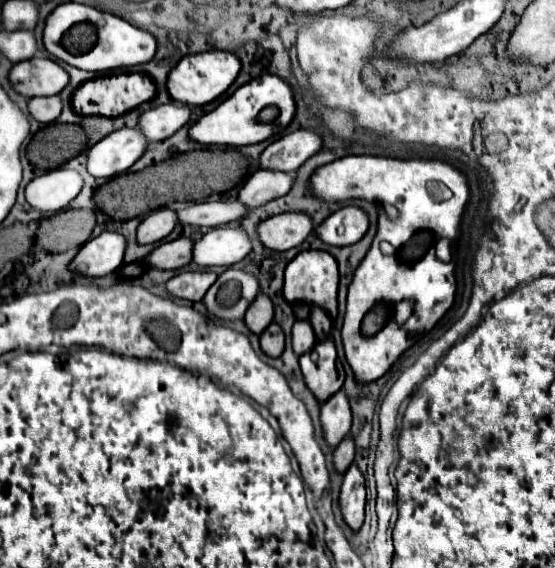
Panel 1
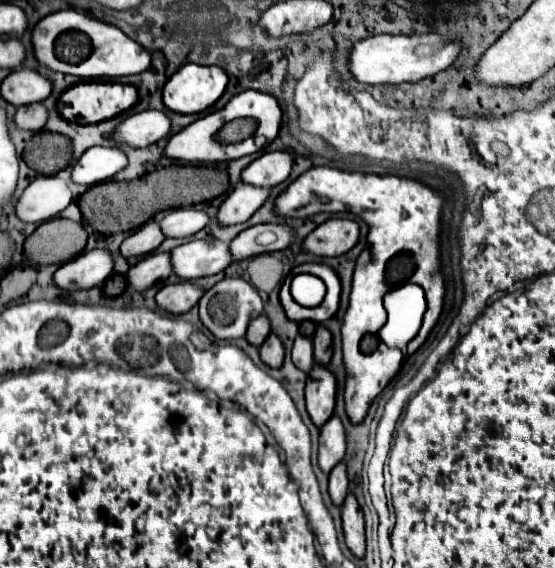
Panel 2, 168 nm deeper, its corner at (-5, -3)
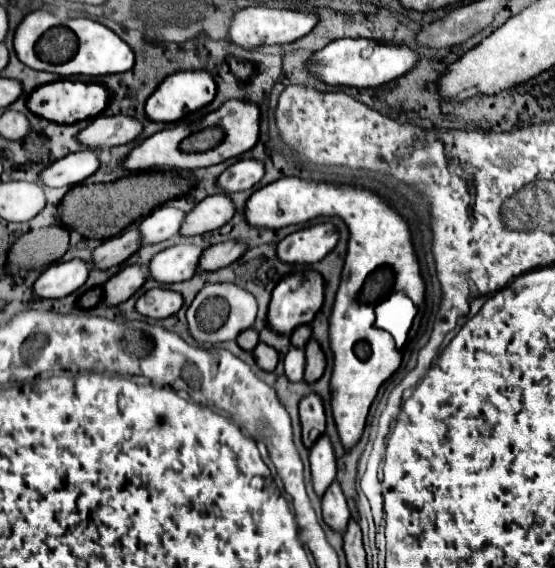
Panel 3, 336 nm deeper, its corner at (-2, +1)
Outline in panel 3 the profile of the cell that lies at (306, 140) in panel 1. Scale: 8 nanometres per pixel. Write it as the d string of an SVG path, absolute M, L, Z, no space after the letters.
M239 160L235 164L231 164L217 180L217 186L227 192L241 192L241 190L249 190L253 188L261 178L263 178L265 170L263 170L263 162L259 160Z

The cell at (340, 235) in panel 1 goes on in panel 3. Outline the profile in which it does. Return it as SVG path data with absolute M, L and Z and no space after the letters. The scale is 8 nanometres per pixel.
M315 224L297 230L277 244L277 256L287 264L315 264L337 244L337 232L331 224Z

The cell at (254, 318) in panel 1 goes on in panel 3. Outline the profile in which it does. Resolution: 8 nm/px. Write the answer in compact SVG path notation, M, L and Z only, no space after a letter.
M253 328L241 332L241 336L237 336L237 344L239 344L245 352L251 352L251 350L259 344L259 340L257 340L257 332L253 332Z

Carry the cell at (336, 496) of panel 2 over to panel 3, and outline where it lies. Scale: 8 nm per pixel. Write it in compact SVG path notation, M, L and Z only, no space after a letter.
M333 482L329 486L329 490L325 492L325 496L321 500L321 508L323 508L325 524L331 530L343 534L347 530L347 522L349 522L349 508L347 508L345 496L343 496L343 492L341 492L337 482Z

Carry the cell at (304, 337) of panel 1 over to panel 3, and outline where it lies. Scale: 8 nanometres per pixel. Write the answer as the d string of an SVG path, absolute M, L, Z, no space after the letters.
M291 348L285 356L285 376L293 382L303 380L305 370L305 352L301 348Z

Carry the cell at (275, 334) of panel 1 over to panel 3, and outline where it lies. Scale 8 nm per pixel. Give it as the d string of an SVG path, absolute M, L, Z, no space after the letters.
M259 342L255 346L255 350L253 350L253 356L255 356L255 360L261 360L261 362L257 362L257 366L261 370L265 370L265 372L273 372L275 370L275 366L277 366L277 352L271 346Z

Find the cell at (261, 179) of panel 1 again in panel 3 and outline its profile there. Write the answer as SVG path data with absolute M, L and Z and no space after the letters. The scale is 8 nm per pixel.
M215 194L201 200L191 212L185 214L185 220L179 228L181 236L197 236L221 228L235 214L233 202L225 194Z

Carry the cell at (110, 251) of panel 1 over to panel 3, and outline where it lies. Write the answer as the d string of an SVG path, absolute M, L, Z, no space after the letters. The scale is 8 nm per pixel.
M83 260L55 262L33 284L33 292L39 298L65 298L85 284L89 266Z

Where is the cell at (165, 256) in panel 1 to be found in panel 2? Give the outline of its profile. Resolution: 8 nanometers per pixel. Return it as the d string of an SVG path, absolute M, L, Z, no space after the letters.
M154 252L142 258L128 270L128 284L134 290L146 290L150 286L162 284L172 274L170 252Z

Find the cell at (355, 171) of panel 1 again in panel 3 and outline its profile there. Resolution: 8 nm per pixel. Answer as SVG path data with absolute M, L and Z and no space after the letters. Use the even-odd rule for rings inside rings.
M281 178L259 188L245 202L245 222L253 228L279 230L283 226L309 222L317 216L339 216L347 224L351 234L341 272L341 284L329 316L329 344L335 360L331 374L331 410L341 444L345 446L345 452L349 452L359 442L365 430L369 406L375 400L379 386L401 364L401 354L397 352L397 348L393 348L393 338L385 332L377 332L377 328L373 326L373 306L359 302L363 282L373 270L377 270L377 266L389 266L395 274L393 290L407 294L419 306L423 306L425 282L419 272L419 262L411 244L411 232L407 222L385 200L381 200L369 190L353 186L333 186L325 182L309 182L301 178ZM361 340L369 342L371 346L371 356L367 360L359 360L353 352L353 346Z

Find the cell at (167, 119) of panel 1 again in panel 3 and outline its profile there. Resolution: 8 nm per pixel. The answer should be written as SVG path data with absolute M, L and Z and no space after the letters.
M99 114L93 118L79 134L77 140L81 146L97 150L97 148L111 148L133 142L141 134L141 122L129 120L129 116L103 116Z

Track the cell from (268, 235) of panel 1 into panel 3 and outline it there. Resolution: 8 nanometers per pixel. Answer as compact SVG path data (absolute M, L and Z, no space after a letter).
M223 242L223 244L215 244L207 250L203 250L199 264L197 264L197 272L215 272L221 270L229 264L233 264L241 254L245 252L245 246L239 242Z

